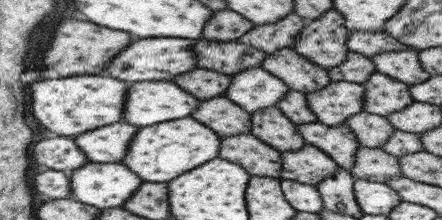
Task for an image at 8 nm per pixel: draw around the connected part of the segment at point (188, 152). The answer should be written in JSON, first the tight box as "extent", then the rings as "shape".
{"extent":[120,117,221,183],"shape":[[[192,117],[140,126],[128,145],[126,156],[120,162],[137,174],[142,182],[168,183],[204,162],[217,157],[221,138],[211,128]]]}

